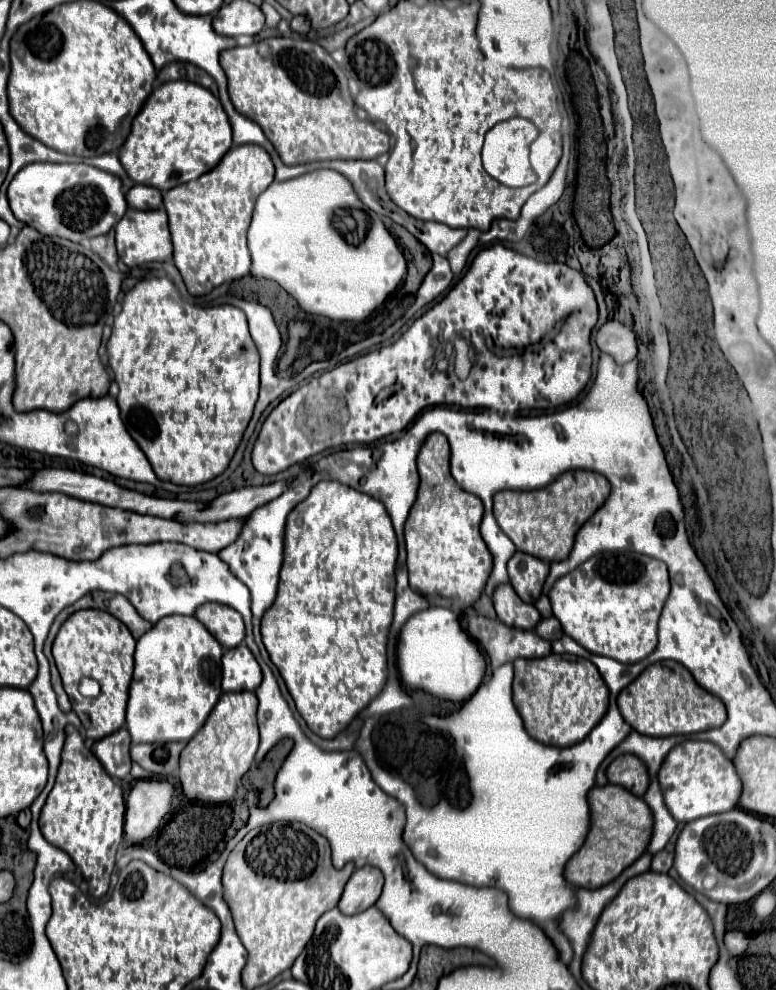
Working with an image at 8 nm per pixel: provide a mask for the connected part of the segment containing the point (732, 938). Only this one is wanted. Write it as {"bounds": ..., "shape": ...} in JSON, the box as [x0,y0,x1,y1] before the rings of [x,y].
{"bounds":[725,931,749,955],"shape":[[[729,931],[725,935],[725,945],[731,951],[731,955],[743,955],[749,947],[749,937],[741,931]]]}

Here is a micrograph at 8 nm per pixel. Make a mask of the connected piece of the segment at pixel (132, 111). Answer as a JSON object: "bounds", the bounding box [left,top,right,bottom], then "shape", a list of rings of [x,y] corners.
{"bounds":[9,1,157,157],"shape":[[[73,1],[21,25],[11,39],[9,105],[21,129],[55,151],[93,157],[117,151],[157,77],[139,35],[99,1]]]}

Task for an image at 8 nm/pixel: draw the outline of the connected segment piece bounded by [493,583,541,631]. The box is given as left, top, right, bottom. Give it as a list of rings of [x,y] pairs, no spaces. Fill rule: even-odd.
[[[509,583],[507,585],[499,585],[495,589],[493,603],[495,603],[497,617],[507,627],[517,627],[517,629],[529,629],[529,631],[533,631],[535,625],[541,619],[541,613],[535,609],[535,605],[523,603]]]

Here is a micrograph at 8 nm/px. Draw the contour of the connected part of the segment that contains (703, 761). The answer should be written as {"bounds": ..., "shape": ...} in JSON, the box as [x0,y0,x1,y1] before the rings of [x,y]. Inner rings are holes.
{"bounds":[659,741,743,823],"shape":[[[683,741],[673,747],[661,765],[659,783],[667,809],[681,823],[735,809],[743,791],[743,783],[735,771],[733,761],[727,759],[725,753],[709,741]]]}

